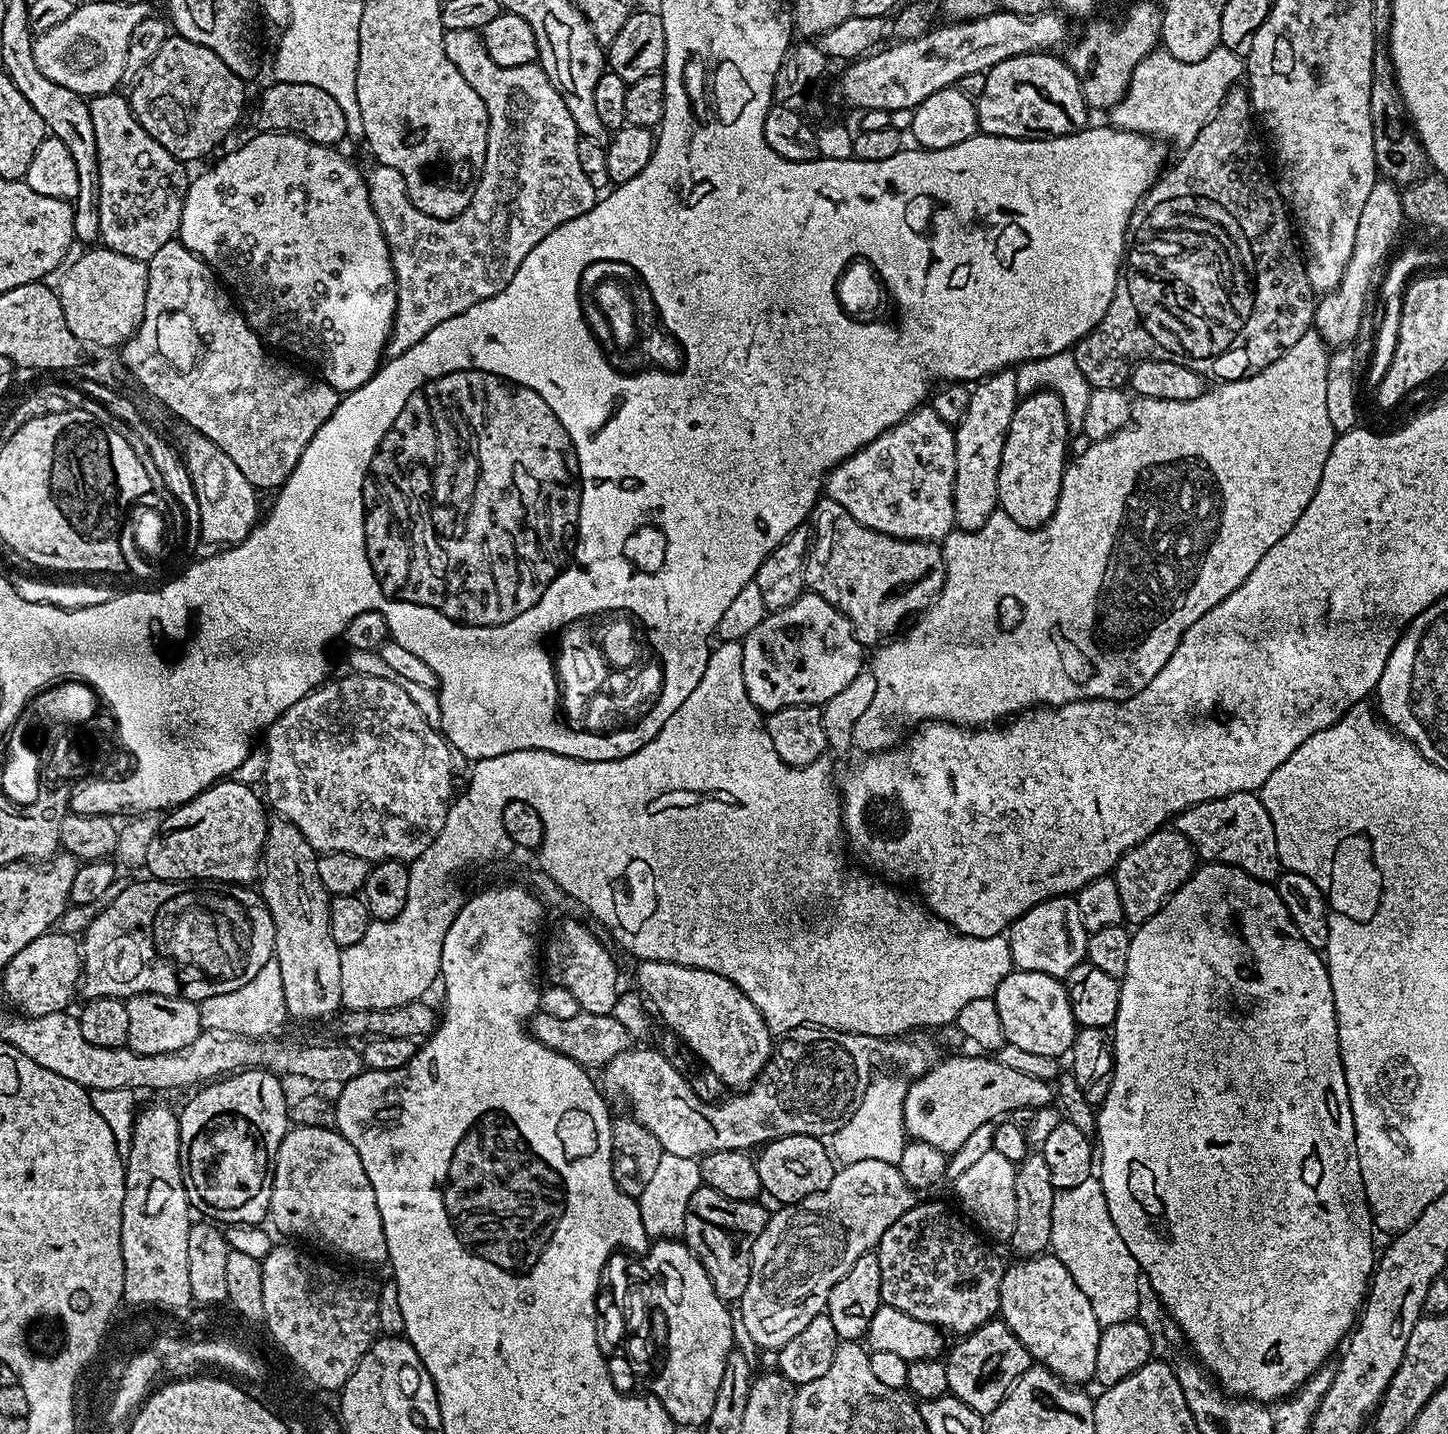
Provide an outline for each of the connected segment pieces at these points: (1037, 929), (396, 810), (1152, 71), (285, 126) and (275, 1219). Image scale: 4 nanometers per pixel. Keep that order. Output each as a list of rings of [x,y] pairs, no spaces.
[[[1055,896],[1026,910],[1006,933],[1012,963],[1021,972],[1050,974],[1067,978],[1074,966],[1085,963],[1088,954],[1089,932],[1082,926],[1078,902],[1072,896]]]
[[[347,674],[341,680],[335,678],[315,688],[309,692],[306,698],[294,702],[290,710],[286,710],[277,720],[266,729],[268,736],[268,761],[264,764],[264,784],[268,787],[266,800],[271,811],[277,817],[290,821],[310,842],[310,846],[316,849],[317,853],[325,852],[345,852],[346,854],[358,854],[358,858],[369,862],[379,862],[381,860],[402,860],[411,862],[438,838],[438,834],[444,828],[448,808],[454,802],[454,791],[452,792],[452,756],[453,749],[450,747],[443,735],[427,719],[425,712],[418,710],[414,706],[414,701],[410,699],[410,694],[402,690],[402,686],[394,686],[394,682],[386,682],[386,678],[370,678],[369,676],[357,676]]]
[[[1216,48],[1210,54],[1206,54],[1206,58],[1202,58],[1202,62],[1178,62],[1178,58],[1174,58],[1170,53],[1163,50],[1153,50],[1146,58],[1142,58],[1142,62],[1138,62],[1138,66],[1134,70],[1134,74],[1130,78],[1128,83],[1128,89],[1126,94],[1118,101],[1118,103],[1110,109],[1110,116],[1112,116],[1111,123],[1118,128],[1124,128],[1128,132],[1138,132],[1149,138],[1159,138],[1161,141],[1169,142],[1168,140],[1176,140],[1176,144],[1180,147],[1180,150],[1187,150],[1194,142],[1194,138],[1198,138],[1198,130],[1202,130],[1202,126],[1206,126],[1206,122],[1212,119],[1214,113],[1216,113],[1216,108],[1221,102],[1226,98],[1226,94],[1231,92],[1234,85],[1237,83],[1236,80],[1245,75],[1246,64],[1245,61],[1238,55],[1234,54],[1230,50],[1225,48]]]
[[[272,82],[260,96],[259,127],[270,132],[293,132],[305,136],[307,140],[333,146],[339,145],[339,140],[348,136],[342,106],[338,106],[326,90],[321,90],[319,86],[302,86],[302,82]]]
[[[314,1126],[289,1127],[288,1133],[282,1138],[282,1146],[278,1146],[268,1215],[271,1227],[277,1233],[280,1231],[284,1235],[281,1237],[292,1238],[288,1236],[301,1236],[304,1240],[317,1240],[318,1243],[325,1244],[326,1247],[333,1248],[334,1251],[341,1252],[342,1255],[349,1256],[350,1259],[357,1260],[360,1264],[381,1263],[383,1265],[387,1261],[386,1234],[382,1230],[382,1214],[378,1210],[378,1198],[374,1198],[374,1186],[370,1186],[370,1178],[366,1178],[366,1170],[362,1170],[362,1158],[358,1158],[358,1150],[354,1150],[354,1146],[350,1146],[350,1142],[346,1142],[346,1138],[342,1138],[342,1134],[336,1131],[335,1128],[315,1128]]]

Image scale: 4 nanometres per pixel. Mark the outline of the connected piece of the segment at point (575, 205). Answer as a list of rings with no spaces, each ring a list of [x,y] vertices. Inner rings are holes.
[[[447,30],[444,45],[446,58],[458,66],[462,78],[466,78],[466,82],[478,90],[478,98],[486,102],[486,162],[476,184],[474,198],[470,198],[470,206],[449,220],[422,214],[422,210],[412,204],[402,174],[393,172],[390,166],[376,164],[373,172],[367,173],[370,202],[384,231],[396,279],[396,317],[386,349],[389,357],[410,350],[410,346],[414,346],[414,342],[422,342],[434,326],[446,322],[446,318],[454,318],[454,314],[462,314],[462,310],[470,310],[474,302],[494,298],[494,294],[512,281],[526,254],[530,254],[530,250],[534,250],[534,246],[538,246],[550,230],[558,230],[562,222],[570,222],[586,214],[586,210],[593,208],[598,199],[597,188],[590,186],[582,166],[578,166],[578,142],[582,137],[574,126],[574,118],[570,118],[570,110],[566,110],[562,94],[552,85],[539,63],[509,68],[498,66],[498,62],[494,62],[494,58],[486,52],[484,37],[477,30]]]

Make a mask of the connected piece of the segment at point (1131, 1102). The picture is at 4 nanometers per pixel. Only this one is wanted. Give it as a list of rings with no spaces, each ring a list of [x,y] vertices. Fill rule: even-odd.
[[[1204,862],[1193,872],[1192,877],[1166,901],[1164,905],[1131,933],[1130,959],[1126,962],[1126,974],[1120,979],[1120,1001],[1114,1031],[1110,1036],[1110,1047],[1114,1053],[1112,1065],[1112,1081],[1104,1103],[1096,1108],[1096,1135],[1098,1141],[1098,1179],[1106,1194],[1106,1206],[1110,1206],[1110,1218],[1114,1218],[1114,1226],[1118,1226],[1118,1234],[1122,1234],[1122,1242],[1130,1249],[1130,1254],[1140,1264],[1141,1273],[1146,1277],[1146,1284],[1152,1287],[1152,1292],[1160,1296],[1164,1308],[1169,1312],[1171,1323],[1180,1327],[1180,1335],[1192,1347],[1191,1355],[1204,1365],[1209,1373],[1214,1374],[1225,1392],[1261,1402],[1279,1402],[1292,1395],[1301,1384],[1304,1384],[1320,1368],[1329,1363],[1332,1351],[1341,1347],[1342,1341],[1351,1333],[1363,1307],[1370,1287],[1370,1277],[1376,1267],[1378,1248],[1372,1245],[1374,1225],[1372,1214],[1368,1211],[1368,1199],[1364,1193],[1362,1170],[1358,1162],[1358,1146],[1354,1130],[1354,1114],[1350,1106],[1350,1094],[1346,1086],[1346,1074],[1340,1057],[1340,1039],[1338,1038],[1338,1022],[1334,1010],[1334,990],[1330,986],[1330,974],[1325,957],[1317,949],[1308,945],[1306,938],[1298,934],[1298,926],[1294,926],[1294,918],[1290,918],[1290,910],[1282,906],[1282,898],[1278,898],[1275,887],[1271,883],[1254,878],[1242,870],[1229,864]]]

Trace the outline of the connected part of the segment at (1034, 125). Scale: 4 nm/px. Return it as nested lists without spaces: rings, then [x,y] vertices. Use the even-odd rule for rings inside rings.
[[[1047,51],[1027,52],[1014,58],[1006,58],[984,73],[986,86],[982,94],[975,97],[976,117],[980,123],[979,131],[986,136],[1005,136],[1006,138],[1043,138],[1045,136],[1069,136],[1089,127],[1090,109],[1084,101],[1082,86],[1068,65],[1067,59],[1056,57]]]

